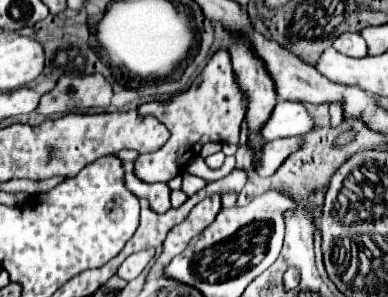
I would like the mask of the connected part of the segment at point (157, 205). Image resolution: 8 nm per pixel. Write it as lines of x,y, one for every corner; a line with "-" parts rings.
123,149
123,151
115,153
115,157
125,161
124,181
131,193
135,193
137,197
147,197
149,203
151,203
151,209
155,213
165,213
167,209
171,209
171,203
169,203
169,193
171,191
165,183
143,183
133,175
133,161
137,157
135,151

